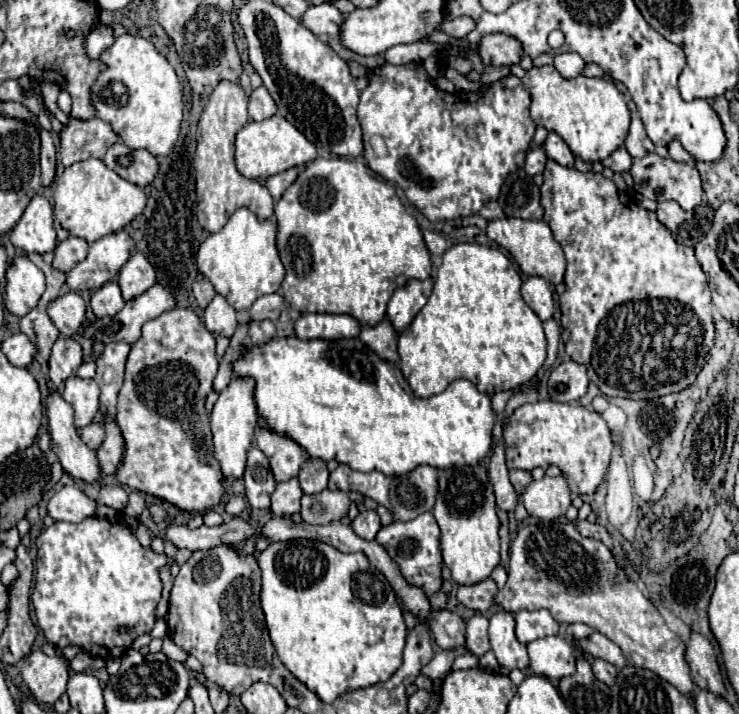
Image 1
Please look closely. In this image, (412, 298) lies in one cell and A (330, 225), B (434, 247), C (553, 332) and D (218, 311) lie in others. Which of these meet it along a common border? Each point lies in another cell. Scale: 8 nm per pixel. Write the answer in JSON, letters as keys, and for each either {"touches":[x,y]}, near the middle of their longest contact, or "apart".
{"A":{"touches":[402,285]},"B":"apart","C":"apart","D":"apart"}

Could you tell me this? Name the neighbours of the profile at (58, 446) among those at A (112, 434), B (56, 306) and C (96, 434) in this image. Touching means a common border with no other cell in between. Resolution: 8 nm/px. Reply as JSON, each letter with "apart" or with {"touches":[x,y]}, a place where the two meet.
{"A":{"touches":[97,462]},"B":"apart","C":{"touches":[83,441]}}

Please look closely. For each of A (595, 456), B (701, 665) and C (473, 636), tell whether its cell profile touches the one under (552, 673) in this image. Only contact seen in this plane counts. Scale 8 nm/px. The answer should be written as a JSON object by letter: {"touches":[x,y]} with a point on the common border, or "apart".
{"A":"apart","B":"apart","C":"apart"}

